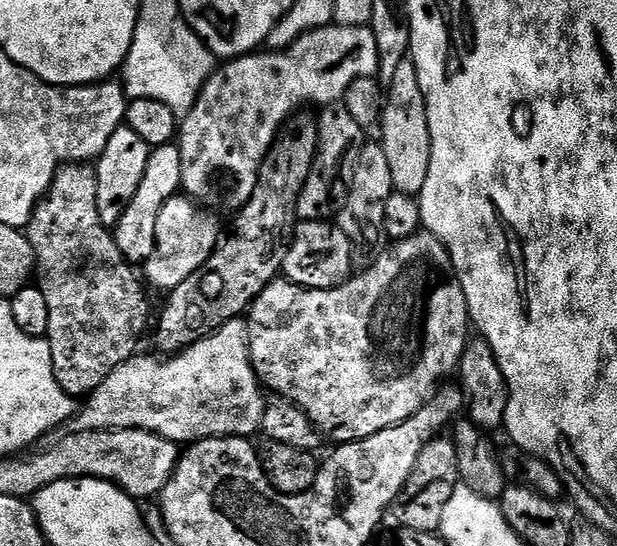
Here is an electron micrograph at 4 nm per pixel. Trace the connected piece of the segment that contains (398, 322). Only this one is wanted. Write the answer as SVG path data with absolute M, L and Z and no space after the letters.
M417 233L411 235L409 239L395 240L391 245L385 246L378 261L374 261L374 265L363 268L359 273L349 277L346 282L341 283L338 287L330 288L329 291L299 287L289 279L278 277L273 283L266 285L266 289L262 289L262 293L248 308L246 326L248 328L248 348L252 354L252 367L256 370L256 376L259 377L261 384L269 392L277 391L280 394L277 396L301 407L310 417L310 421L320 428L325 436L333 435L336 438L337 444L353 443L359 439L365 439L382 429L404 423L410 417L414 417L414 413L421 411L429 399L436 394L441 384L447 380L444 378L451 371L453 374L459 368L464 346L470 338L466 293L462 293L462 285L456 276L452 258L448 256L448 251L442 245L442 241L438 241L438 237L427 233Z

